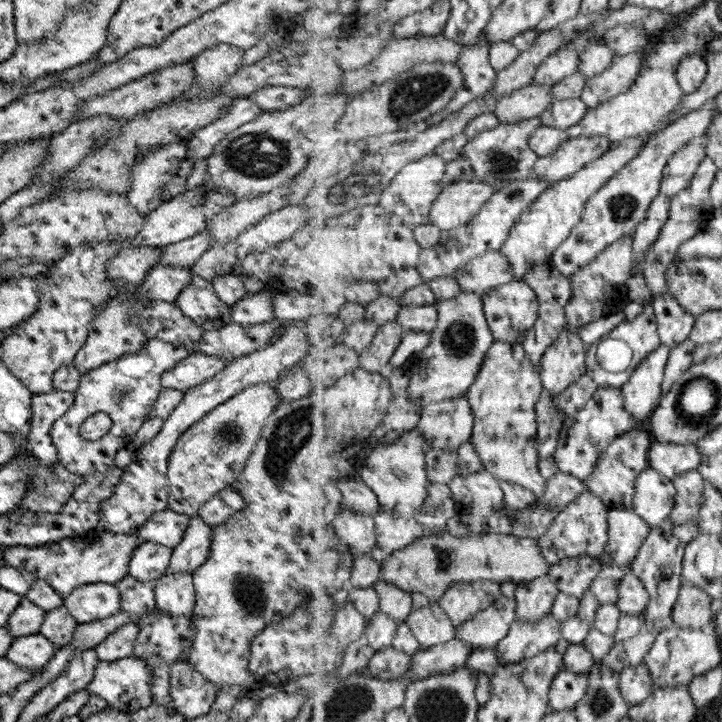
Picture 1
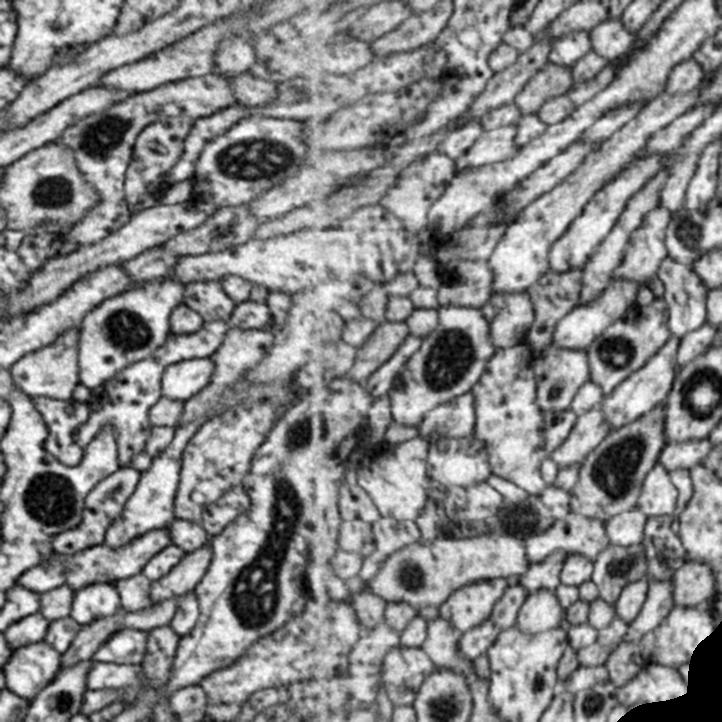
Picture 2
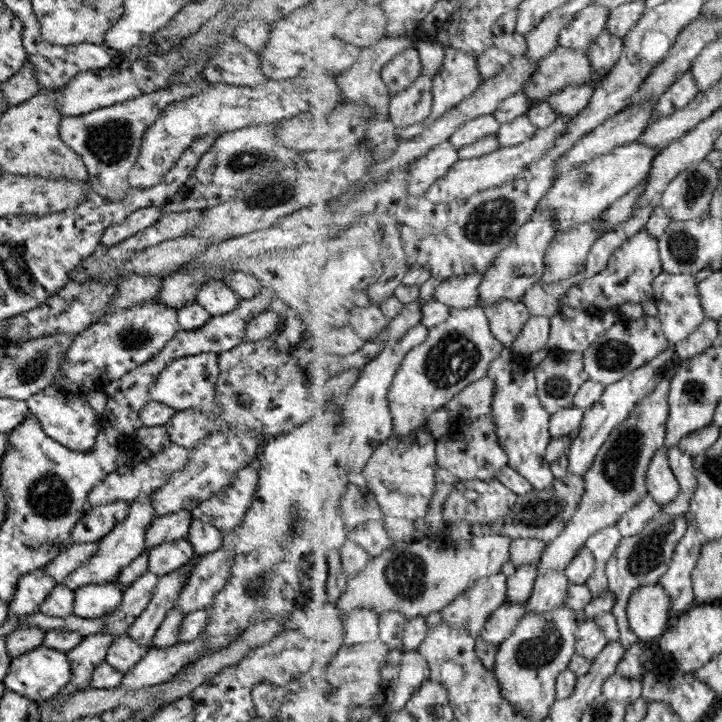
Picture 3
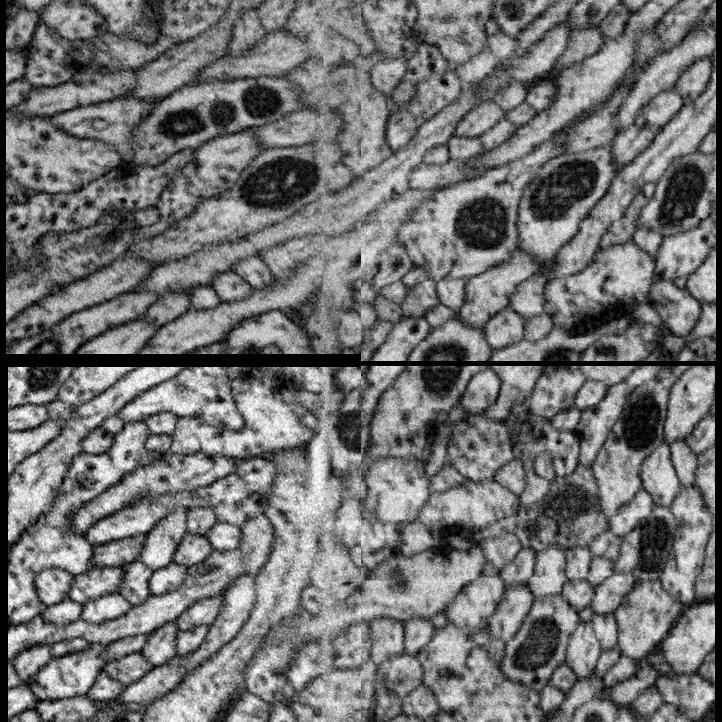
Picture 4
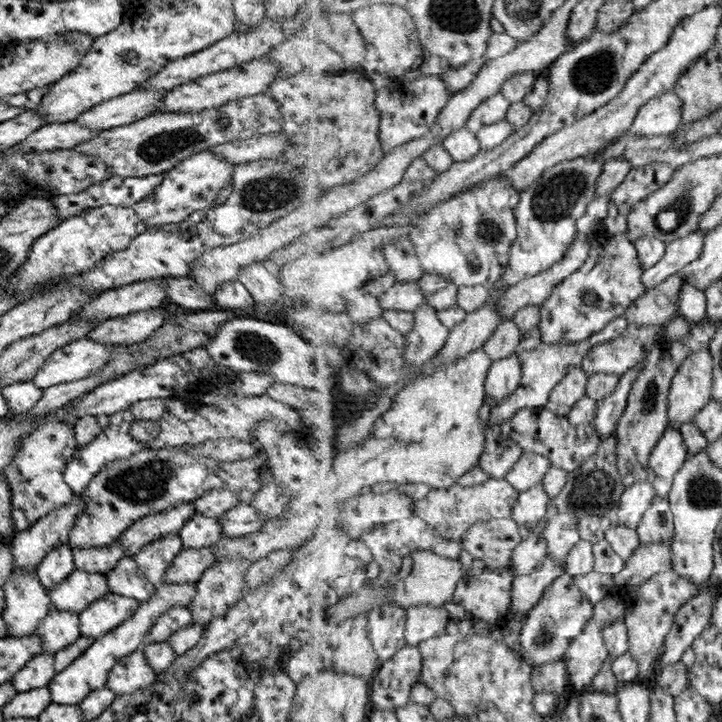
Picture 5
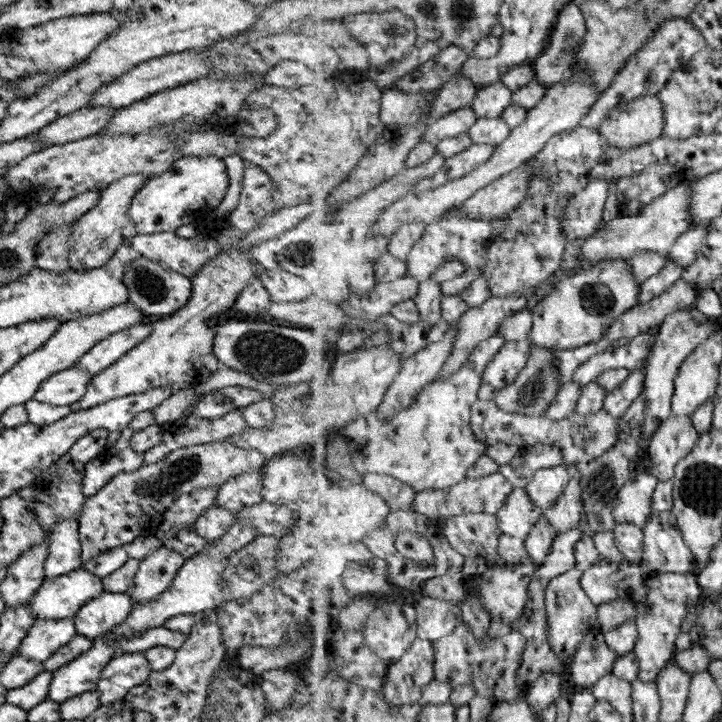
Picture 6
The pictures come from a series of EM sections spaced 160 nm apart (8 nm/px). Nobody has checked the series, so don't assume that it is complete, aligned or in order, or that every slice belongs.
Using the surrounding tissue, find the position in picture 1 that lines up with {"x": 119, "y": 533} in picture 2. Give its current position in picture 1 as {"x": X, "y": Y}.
{"x": 115, "y": 528}

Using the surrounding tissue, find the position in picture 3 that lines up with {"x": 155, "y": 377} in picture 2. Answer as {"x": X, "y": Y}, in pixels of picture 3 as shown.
{"x": 154, "y": 375}

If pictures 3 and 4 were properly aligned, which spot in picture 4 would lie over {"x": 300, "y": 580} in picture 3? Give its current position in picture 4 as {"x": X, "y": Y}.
{"x": 307, "y": 586}

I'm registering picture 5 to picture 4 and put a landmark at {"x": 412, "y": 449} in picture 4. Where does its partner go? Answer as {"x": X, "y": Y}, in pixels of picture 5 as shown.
{"x": 426, "y": 451}

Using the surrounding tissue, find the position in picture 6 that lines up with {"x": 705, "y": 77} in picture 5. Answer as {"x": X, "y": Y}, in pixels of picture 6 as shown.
{"x": 696, "y": 79}

